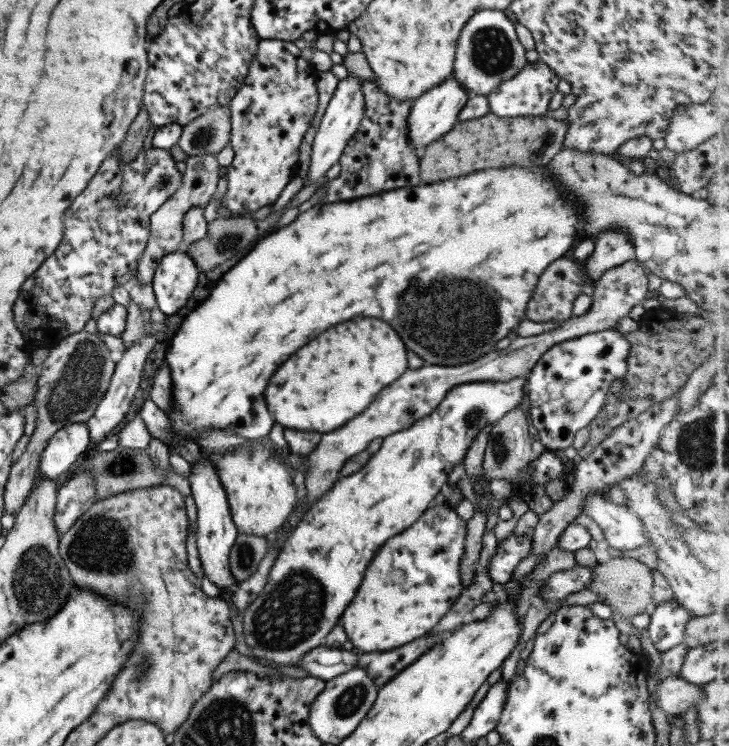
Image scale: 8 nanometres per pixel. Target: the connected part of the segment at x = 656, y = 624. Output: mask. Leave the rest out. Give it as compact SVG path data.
M674 598L656 604L649 615L647 638L660 653L683 642L684 629L693 618Z

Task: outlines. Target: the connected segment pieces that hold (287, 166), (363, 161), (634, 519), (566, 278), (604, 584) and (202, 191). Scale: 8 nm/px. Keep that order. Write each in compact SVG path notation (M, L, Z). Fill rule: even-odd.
M259 39L247 74L227 106L230 114L228 145L234 155L232 162L225 168L227 191L221 205L235 216L248 216L261 206L272 205L297 170L299 143L317 108L316 73L309 62L300 57L292 41Z
M363 80L361 92L364 98L363 118L359 123L355 134L349 139L347 146L342 150L338 158L340 166L339 175L327 180L325 192L317 202L336 203L363 198L364 196L377 195L388 190L422 184L418 175L418 153L408 139L407 115L412 105L412 100L397 100L388 98L373 81Z
M599 492L585 495L580 512L601 528L604 540L615 550L631 550L646 544L640 518L631 513L627 506L615 506L603 500Z
M559 257L550 262L538 276L535 288L527 301L524 316L529 320L546 323L547 321L564 321L572 316L572 300L581 294L581 286L585 284L584 271L578 266L578 261Z
M614 557L607 562L594 565L594 573L586 589L601 598L600 602L609 606L613 614L618 612L629 621L635 614L645 612L651 604L652 570L635 559Z
M198 154L185 160L185 171L180 180L180 185L171 196L149 216L150 233L143 254L136 264L134 278L137 282L150 283L157 264L162 256L182 248L182 220L183 215L192 207L205 208L217 186L218 170L215 154Z

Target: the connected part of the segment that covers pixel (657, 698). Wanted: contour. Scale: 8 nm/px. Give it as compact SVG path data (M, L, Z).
M669 676L660 680L652 698L665 714L679 716L702 699L702 688L685 682L679 676Z

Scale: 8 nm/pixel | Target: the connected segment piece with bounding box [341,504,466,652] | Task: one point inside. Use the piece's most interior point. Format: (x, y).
(382, 615)

